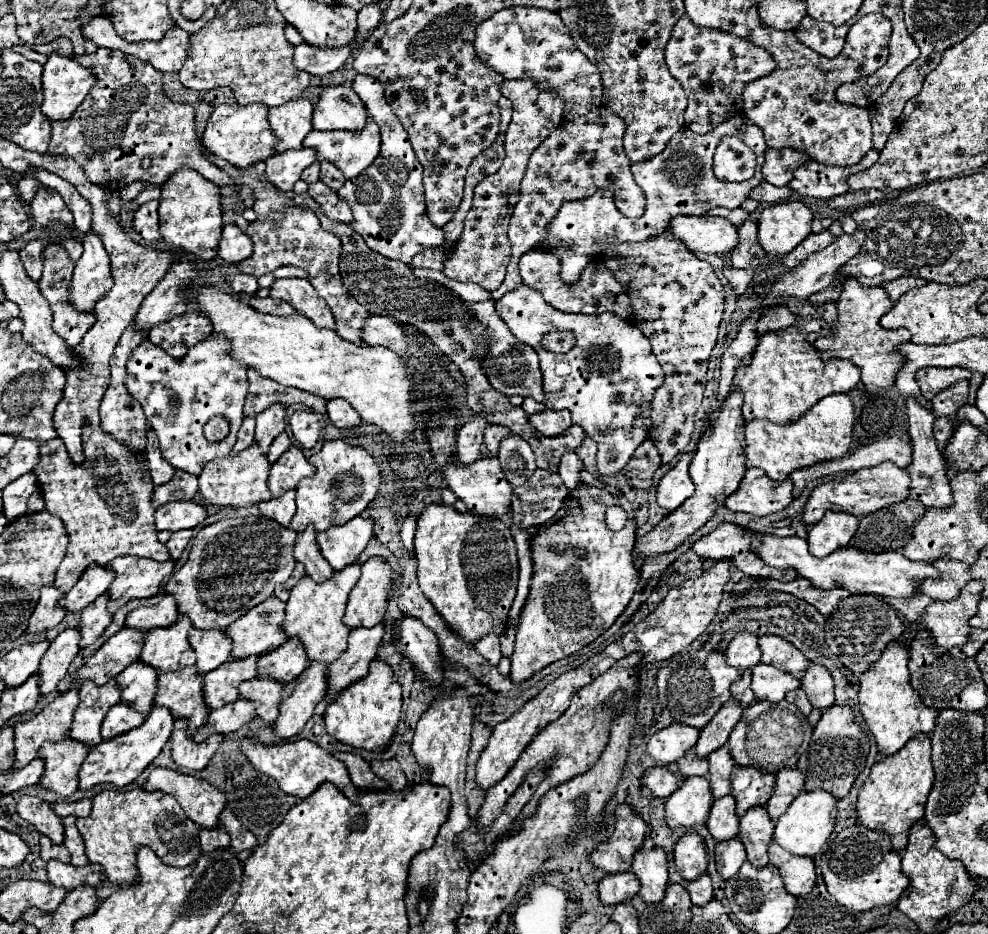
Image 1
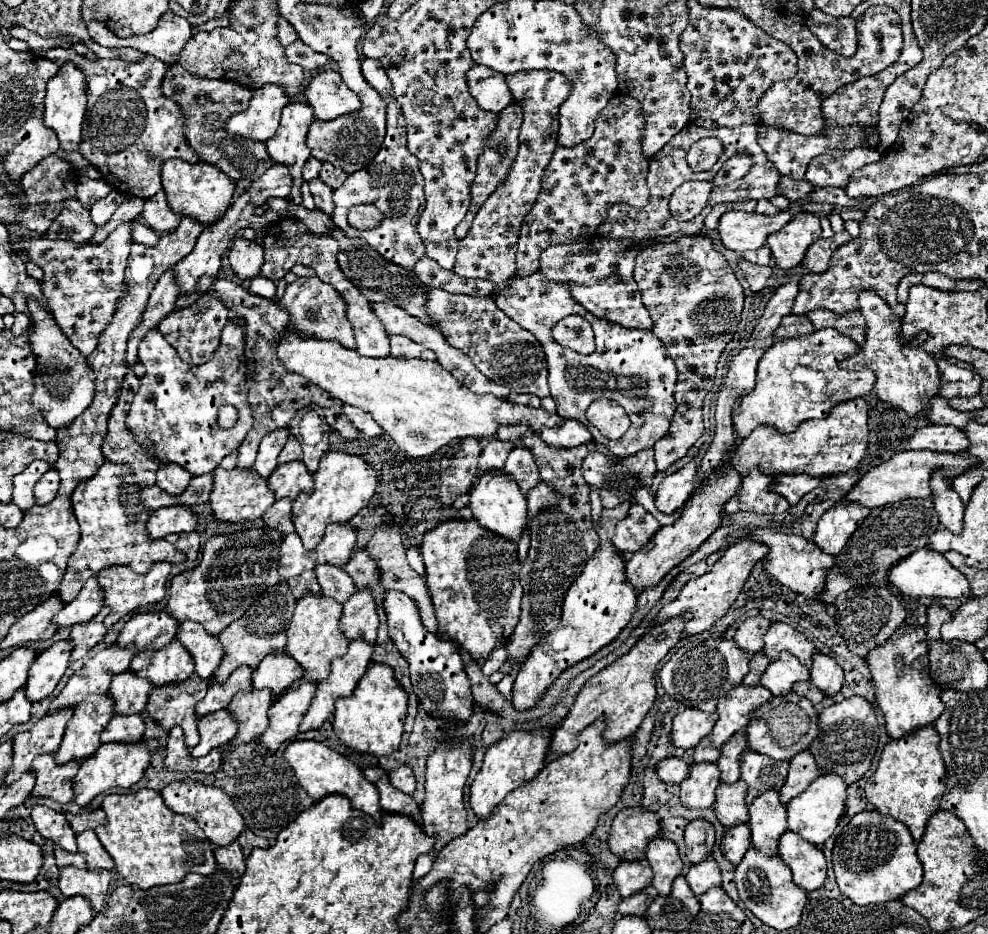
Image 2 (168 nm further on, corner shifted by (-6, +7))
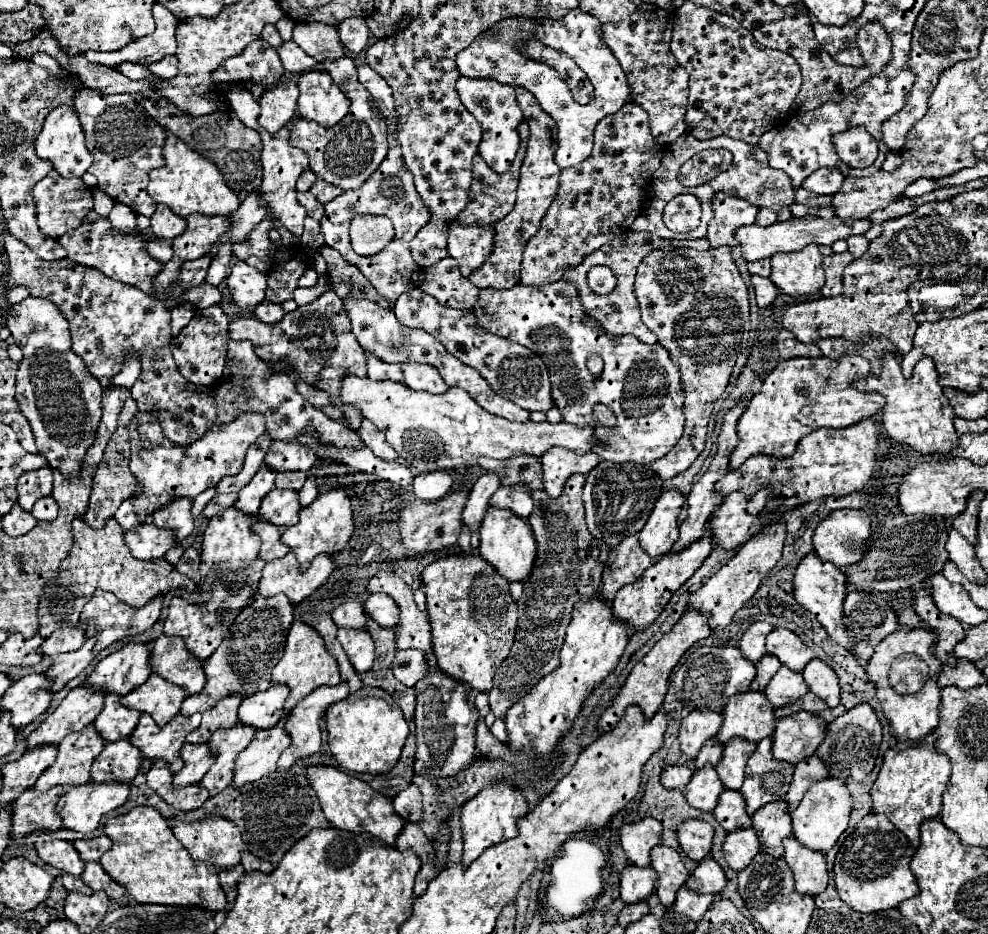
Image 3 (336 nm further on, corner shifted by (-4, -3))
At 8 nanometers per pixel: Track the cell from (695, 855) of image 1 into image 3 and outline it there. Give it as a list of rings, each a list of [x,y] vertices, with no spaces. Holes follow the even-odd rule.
[[[686,819],[676,827],[676,839],[682,851],[694,861],[700,861],[710,853],[712,837],[714,837],[714,827],[700,819]]]

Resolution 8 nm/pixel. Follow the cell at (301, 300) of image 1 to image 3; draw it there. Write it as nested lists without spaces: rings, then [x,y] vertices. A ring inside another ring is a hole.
[[[334,291],[324,293],[314,303],[300,307],[294,313],[286,313],[284,319],[274,325],[260,323],[258,319],[252,317],[232,319],[228,335],[234,341],[250,339],[256,355],[266,363],[276,363],[276,359],[288,359],[288,363],[292,363],[292,367],[300,371],[300,379],[304,379],[312,387],[326,391],[330,403],[342,409],[344,421],[354,431],[360,429],[360,419],[364,419],[362,411],[356,411],[356,407],[344,407],[344,403],[340,403],[338,399],[340,399],[340,379],[344,373],[348,375],[352,373],[356,377],[368,377],[366,353],[356,343],[356,337],[350,331],[348,315],[344,313],[342,307],[342,299]]]

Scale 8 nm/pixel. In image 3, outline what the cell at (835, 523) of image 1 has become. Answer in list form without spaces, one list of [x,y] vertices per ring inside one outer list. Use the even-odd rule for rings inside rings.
[[[840,509],[840,511],[832,511],[814,531],[814,549],[816,549],[816,555],[822,559],[822,561],[830,561],[834,563],[836,567],[848,567],[852,563],[858,563],[864,553],[862,553],[862,547],[866,543],[866,539],[870,537],[872,529],[870,529],[872,521],[868,517],[866,511],[862,509]]]

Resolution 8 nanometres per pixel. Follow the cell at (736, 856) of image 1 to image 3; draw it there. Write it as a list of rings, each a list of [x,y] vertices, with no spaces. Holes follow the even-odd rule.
[[[752,827],[728,833],[724,843],[724,859],[734,871],[742,871],[754,859],[756,853],[760,853],[760,843]]]

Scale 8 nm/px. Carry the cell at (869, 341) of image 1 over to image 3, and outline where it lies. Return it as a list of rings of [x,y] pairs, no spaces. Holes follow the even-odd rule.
[[[884,355],[882,363],[884,367],[878,379],[870,375],[868,379],[856,381],[854,387],[860,391],[876,391],[886,397],[886,407],[882,411],[882,423],[886,433],[894,441],[908,445],[910,449],[922,455],[948,455],[952,449],[956,449],[960,443],[958,433],[954,429],[956,413],[952,411],[948,399],[944,397],[942,387],[938,385],[938,371],[934,369],[932,359],[924,357],[916,365],[910,379],[902,375],[900,363],[896,361],[894,355]]]

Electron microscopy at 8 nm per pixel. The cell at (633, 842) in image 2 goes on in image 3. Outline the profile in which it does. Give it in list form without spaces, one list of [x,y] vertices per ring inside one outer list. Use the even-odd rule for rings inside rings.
[[[652,817],[624,825],[620,829],[620,841],[628,855],[628,861],[632,861],[638,867],[648,867],[650,851],[660,843],[660,835],[662,835],[662,825]]]

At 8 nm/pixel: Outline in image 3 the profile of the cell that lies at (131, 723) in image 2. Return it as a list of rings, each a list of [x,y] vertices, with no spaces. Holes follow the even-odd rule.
[[[120,739],[120,743],[106,743],[102,753],[92,763],[90,781],[94,783],[132,783],[136,773],[140,771],[142,755],[128,741]]]

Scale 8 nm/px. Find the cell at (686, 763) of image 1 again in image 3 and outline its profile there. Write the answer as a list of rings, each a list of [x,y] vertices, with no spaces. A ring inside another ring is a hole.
[[[716,737],[708,739],[696,757],[696,769],[702,769],[708,763],[716,765],[722,759],[722,751],[724,751],[724,745]]]

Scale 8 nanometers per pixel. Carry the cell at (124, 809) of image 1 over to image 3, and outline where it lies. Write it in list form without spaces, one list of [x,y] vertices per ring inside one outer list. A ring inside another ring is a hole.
[[[136,807],[126,815],[110,817],[104,833],[112,839],[112,849],[104,853],[102,867],[138,903],[202,907],[212,913],[226,909],[226,895],[218,883],[220,871],[210,863],[194,861],[174,837],[170,823],[154,807]]]

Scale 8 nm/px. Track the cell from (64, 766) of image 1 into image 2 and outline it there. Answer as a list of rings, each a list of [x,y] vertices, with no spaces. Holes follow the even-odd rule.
[[[44,753],[36,757],[32,763],[32,771],[36,773],[36,785],[32,795],[34,797],[52,797],[58,803],[72,801],[72,777],[78,773],[80,763],[68,761],[58,765],[54,761],[54,753]]]

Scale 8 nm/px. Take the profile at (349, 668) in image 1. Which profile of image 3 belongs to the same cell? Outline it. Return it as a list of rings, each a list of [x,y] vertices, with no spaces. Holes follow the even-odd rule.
[[[340,683],[336,687],[318,687],[292,709],[292,713],[288,715],[288,719],[284,723],[284,731],[290,735],[292,743],[280,755],[278,769],[286,771],[298,759],[318,753],[320,743],[322,743],[318,721],[322,719],[328,705],[332,705],[340,699],[346,699],[346,697],[348,697],[346,683]]]

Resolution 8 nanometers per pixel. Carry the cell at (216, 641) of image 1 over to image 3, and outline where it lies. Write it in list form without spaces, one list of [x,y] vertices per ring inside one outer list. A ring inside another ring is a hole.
[[[168,635],[158,637],[150,649],[150,667],[156,675],[168,679],[170,683],[176,683],[190,695],[204,689],[206,679],[202,661],[194,659],[188,653],[184,639]]]

